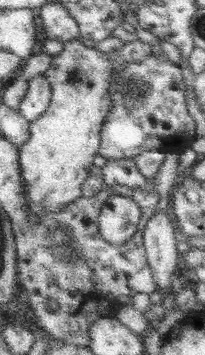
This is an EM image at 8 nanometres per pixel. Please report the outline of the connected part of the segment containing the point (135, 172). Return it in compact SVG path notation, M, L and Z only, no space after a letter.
M134 159L109 160L102 168L105 185L124 185L142 190L155 190L156 180L149 181L140 173Z

